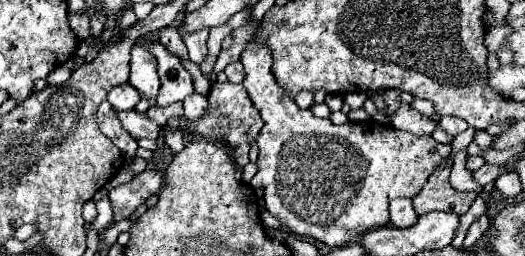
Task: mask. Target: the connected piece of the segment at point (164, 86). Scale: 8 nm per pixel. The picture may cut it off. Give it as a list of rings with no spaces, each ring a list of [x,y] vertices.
[[[159,41],[147,43],[147,49],[155,55],[157,71],[161,77],[161,89],[155,103],[159,107],[165,107],[175,101],[183,101],[187,95],[191,95],[193,83],[181,61],[175,55],[171,55]]]

